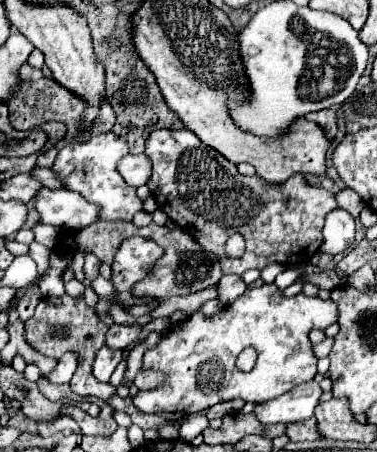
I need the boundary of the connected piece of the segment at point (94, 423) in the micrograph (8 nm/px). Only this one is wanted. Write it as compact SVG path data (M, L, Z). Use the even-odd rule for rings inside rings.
M95 398L95 404L101 408L99 416L91 418L89 414L85 414L83 410L79 408L67 408L65 412L73 416L73 420L79 424L81 432L83 434L91 434L91 436L111 436L115 430L117 430L117 424L113 420L113 408L107 406L103 400Z

